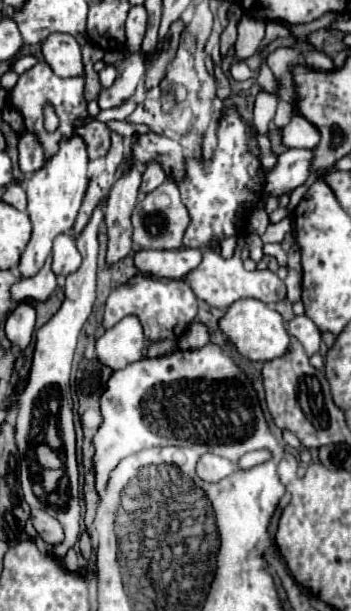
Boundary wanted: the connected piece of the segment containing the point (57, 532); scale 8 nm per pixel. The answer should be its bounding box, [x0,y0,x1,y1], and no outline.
[32,510,64,546]

